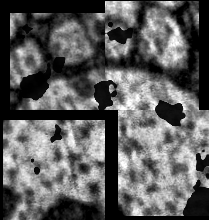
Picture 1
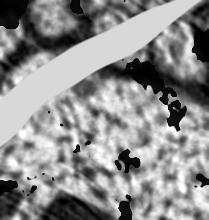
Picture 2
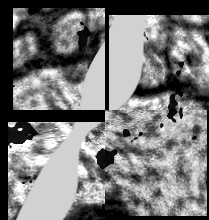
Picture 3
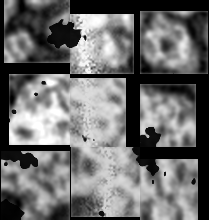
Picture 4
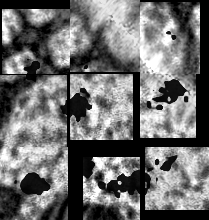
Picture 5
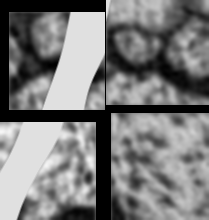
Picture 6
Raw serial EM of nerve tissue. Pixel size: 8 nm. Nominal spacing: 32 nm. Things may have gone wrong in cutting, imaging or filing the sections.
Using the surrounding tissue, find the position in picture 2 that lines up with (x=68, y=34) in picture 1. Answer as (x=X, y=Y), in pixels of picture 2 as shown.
(x=50, y=5)

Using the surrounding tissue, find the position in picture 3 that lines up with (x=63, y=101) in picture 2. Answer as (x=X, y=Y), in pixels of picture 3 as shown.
(x=51, y=87)

